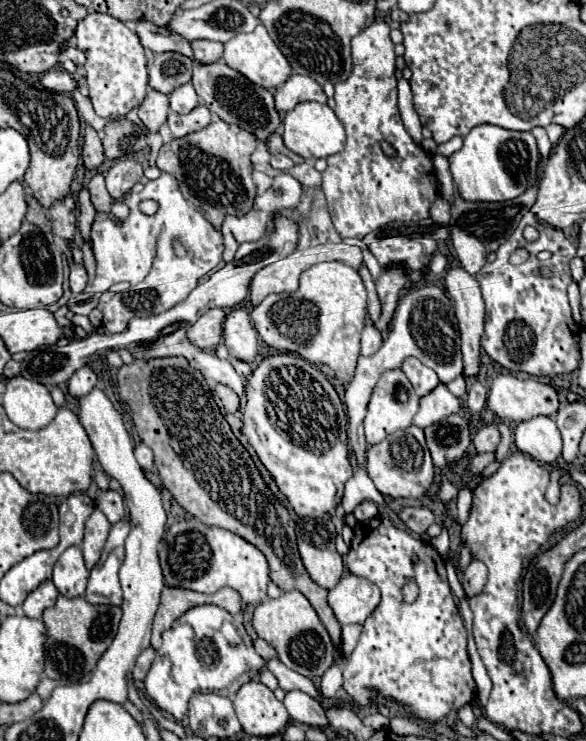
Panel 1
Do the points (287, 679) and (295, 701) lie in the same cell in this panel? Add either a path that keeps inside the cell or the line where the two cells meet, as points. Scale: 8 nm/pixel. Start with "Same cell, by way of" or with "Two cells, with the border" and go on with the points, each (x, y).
Two cells, with the border (287, 692), (293, 690), (303, 691), (304, 693), (310, 695), (310, 697), (313, 697), (314, 699), (317, 699), (320, 702)

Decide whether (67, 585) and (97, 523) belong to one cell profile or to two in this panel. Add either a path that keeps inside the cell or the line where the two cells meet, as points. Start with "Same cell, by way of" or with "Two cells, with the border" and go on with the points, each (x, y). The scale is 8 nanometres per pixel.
Two cells, with the border (81, 547), (83, 558), (85, 561), (85, 566), (89, 570)

